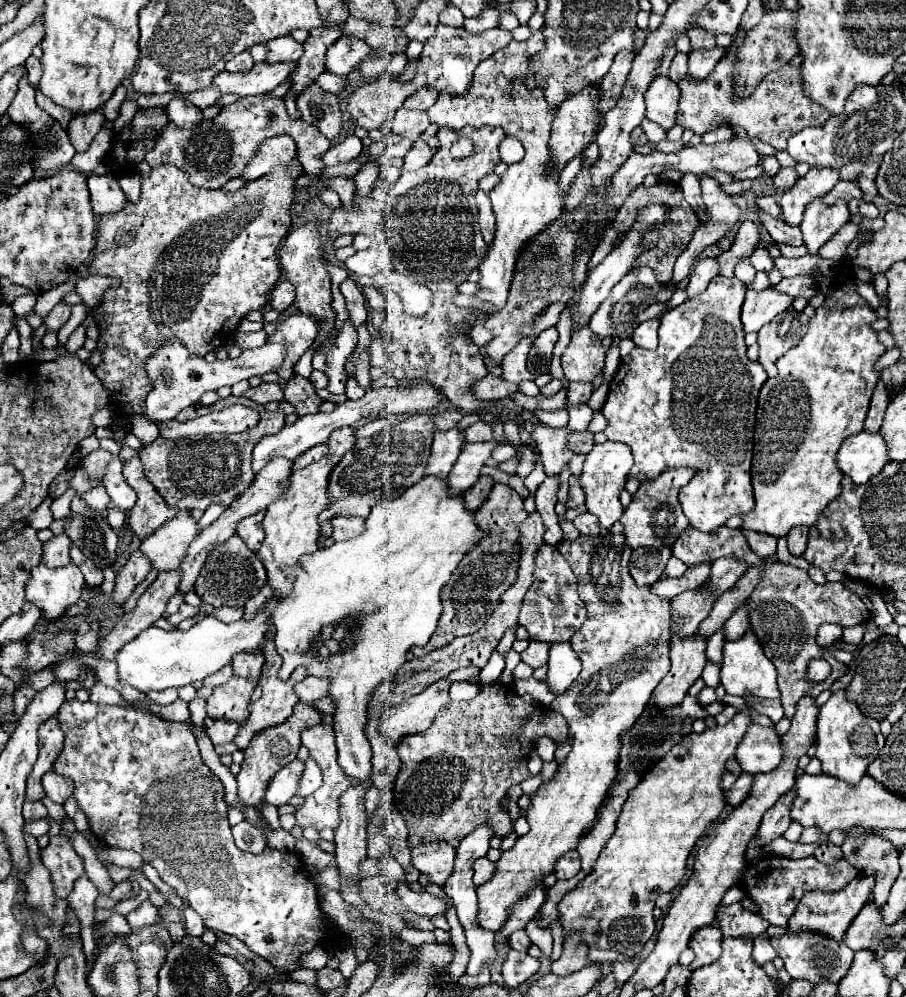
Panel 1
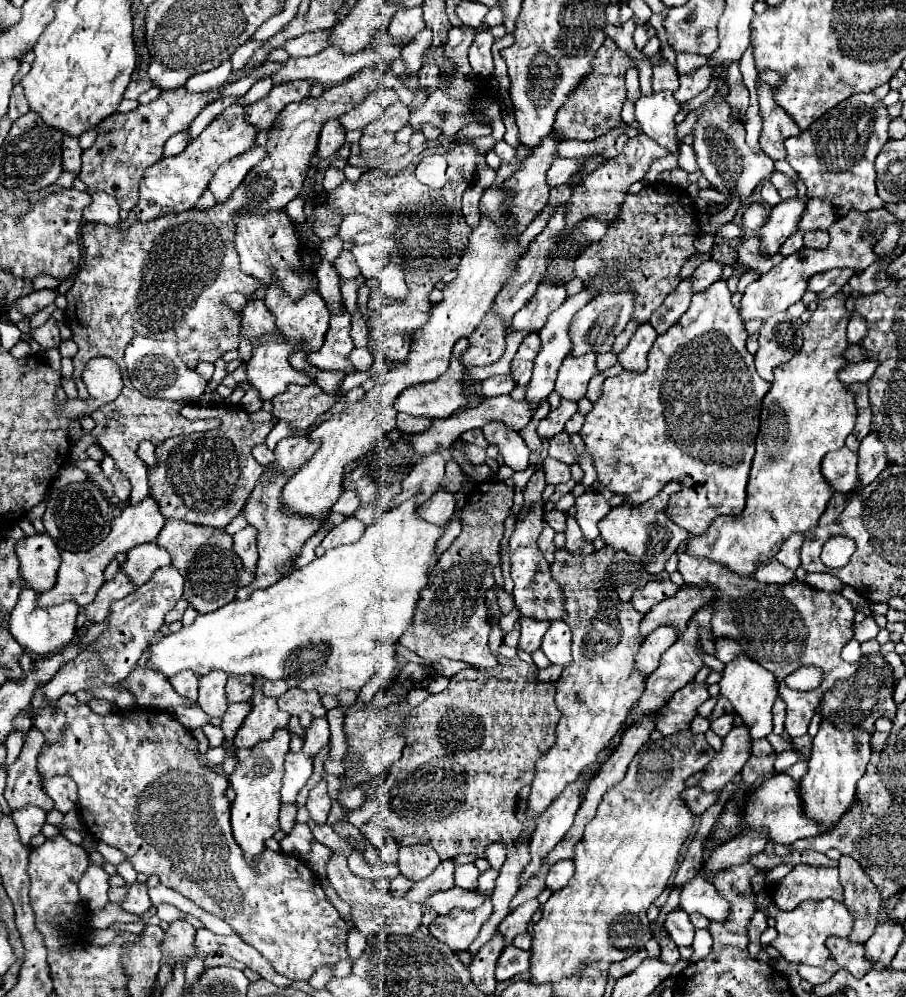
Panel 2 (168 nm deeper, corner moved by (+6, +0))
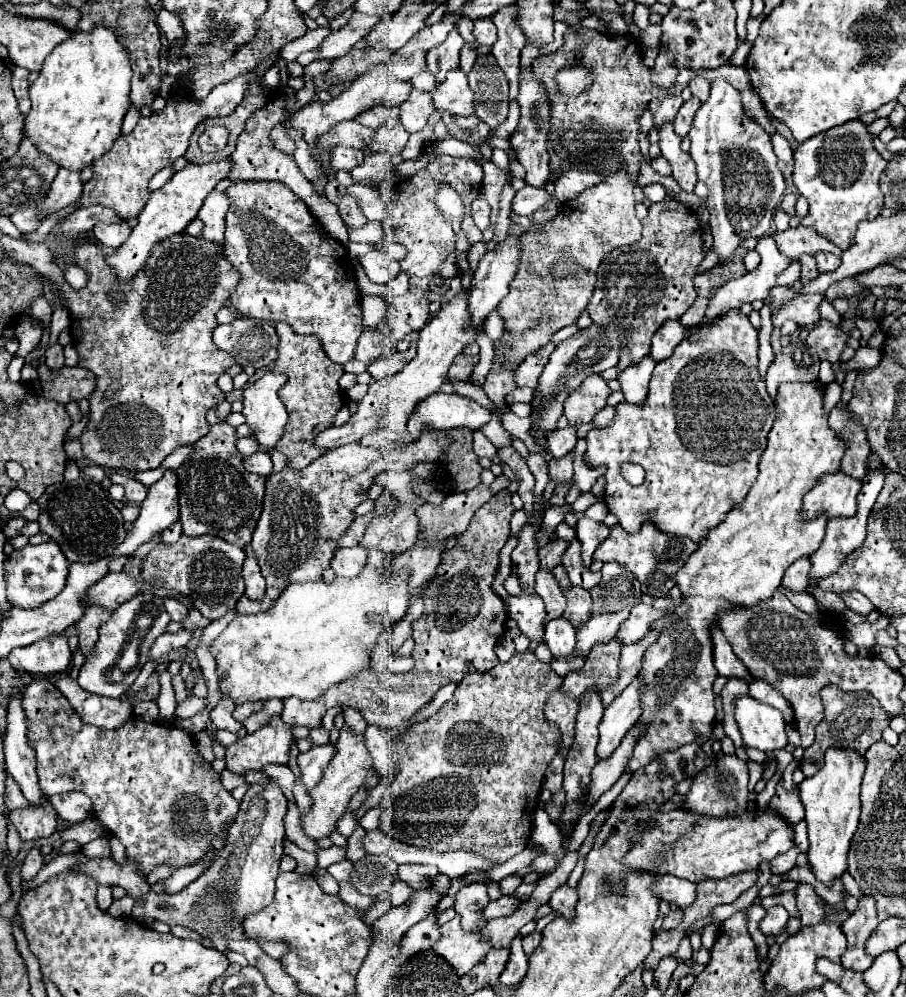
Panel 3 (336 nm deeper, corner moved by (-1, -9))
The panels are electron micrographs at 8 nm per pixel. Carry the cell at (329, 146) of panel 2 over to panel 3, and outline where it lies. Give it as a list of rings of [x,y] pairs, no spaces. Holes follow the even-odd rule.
[[[336,147],[332,151],[332,169],[334,171],[352,171],[354,167],[362,165],[364,161],[364,153],[360,149],[354,149],[354,147]]]

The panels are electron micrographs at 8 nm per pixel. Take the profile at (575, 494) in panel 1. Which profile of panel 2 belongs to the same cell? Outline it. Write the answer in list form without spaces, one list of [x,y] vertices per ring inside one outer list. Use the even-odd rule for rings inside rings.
[[[545,512],[545,520],[549,522],[551,528],[555,528],[555,532],[563,532],[565,530],[565,520],[567,520],[567,512]]]

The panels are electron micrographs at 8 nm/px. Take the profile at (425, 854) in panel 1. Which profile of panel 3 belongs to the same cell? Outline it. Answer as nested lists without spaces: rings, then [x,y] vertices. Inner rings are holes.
[[[400,865],[398,867],[398,879],[408,883],[412,889],[422,889],[422,879],[434,877],[436,869],[430,869],[426,865]]]

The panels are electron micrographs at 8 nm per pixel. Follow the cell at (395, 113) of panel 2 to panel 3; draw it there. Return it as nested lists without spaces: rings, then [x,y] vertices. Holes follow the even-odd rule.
[[[378,105],[362,115],[358,115],[358,123],[362,123],[364,127],[370,127],[370,129],[378,129],[386,119],[390,117],[390,109],[386,105]]]

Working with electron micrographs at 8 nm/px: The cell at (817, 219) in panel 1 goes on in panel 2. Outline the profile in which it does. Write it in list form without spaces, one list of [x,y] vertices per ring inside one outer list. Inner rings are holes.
[[[807,230],[803,232],[805,248],[825,248],[829,244],[829,234],[823,234],[823,230]]]

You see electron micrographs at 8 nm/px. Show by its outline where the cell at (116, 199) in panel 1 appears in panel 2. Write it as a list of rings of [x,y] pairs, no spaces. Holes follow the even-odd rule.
[[[91,194],[91,204],[83,210],[83,218],[89,222],[103,222],[117,226],[119,224],[119,204],[109,194]]]

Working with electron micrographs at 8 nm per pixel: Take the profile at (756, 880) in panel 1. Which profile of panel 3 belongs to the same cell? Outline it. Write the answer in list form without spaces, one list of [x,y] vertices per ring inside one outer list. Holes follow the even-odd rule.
[[[800,885],[796,889],[798,899],[798,911],[800,911],[800,923],[802,925],[814,925],[824,919],[824,915],[832,913],[828,907],[820,905],[820,897],[810,885]]]

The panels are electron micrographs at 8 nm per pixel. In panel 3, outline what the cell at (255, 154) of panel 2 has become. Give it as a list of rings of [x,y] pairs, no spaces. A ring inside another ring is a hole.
[[[212,191],[204,205],[202,205],[202,211],[198,211],[198,219],[204,223],[202,227],[202,237],[210,243],[216,243],[218,247],[224,247],[224,229],[226,229],[226,211],[228,211],[228,197],[226,197],[226,191],[218,193],[218,191]]]

